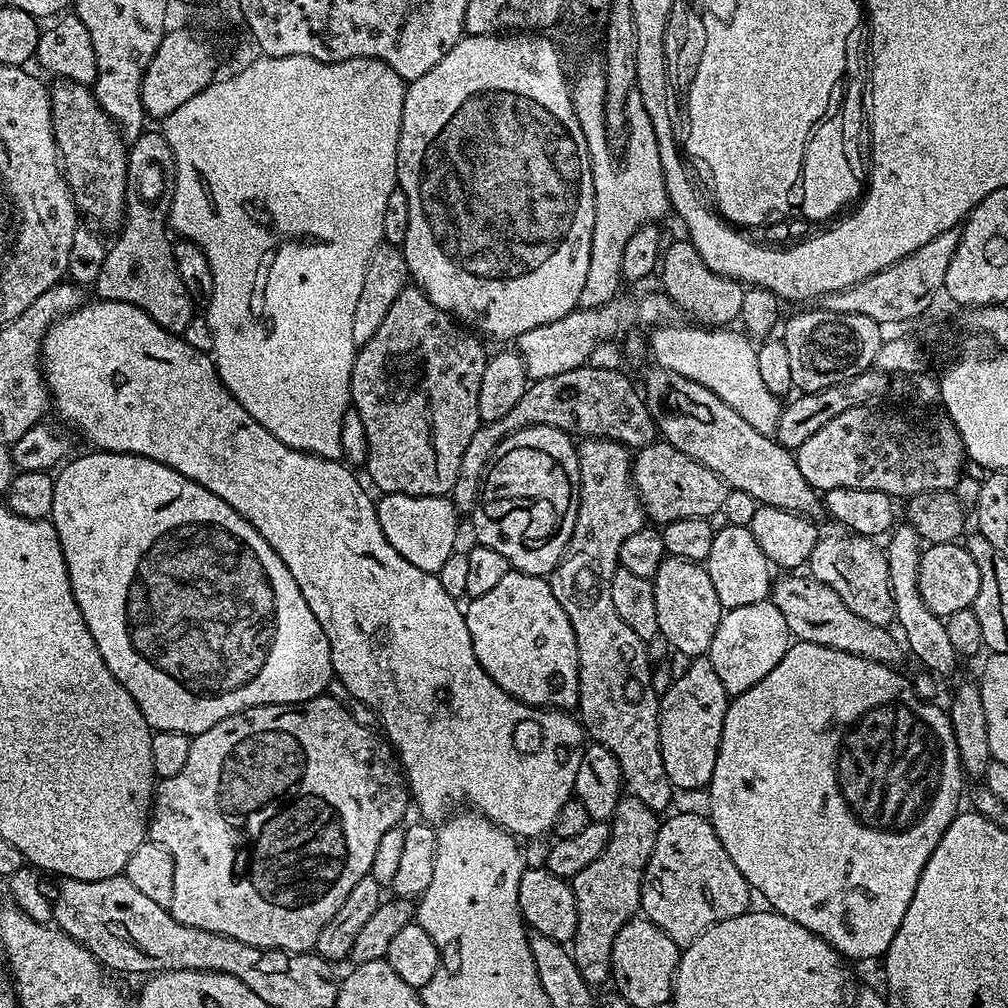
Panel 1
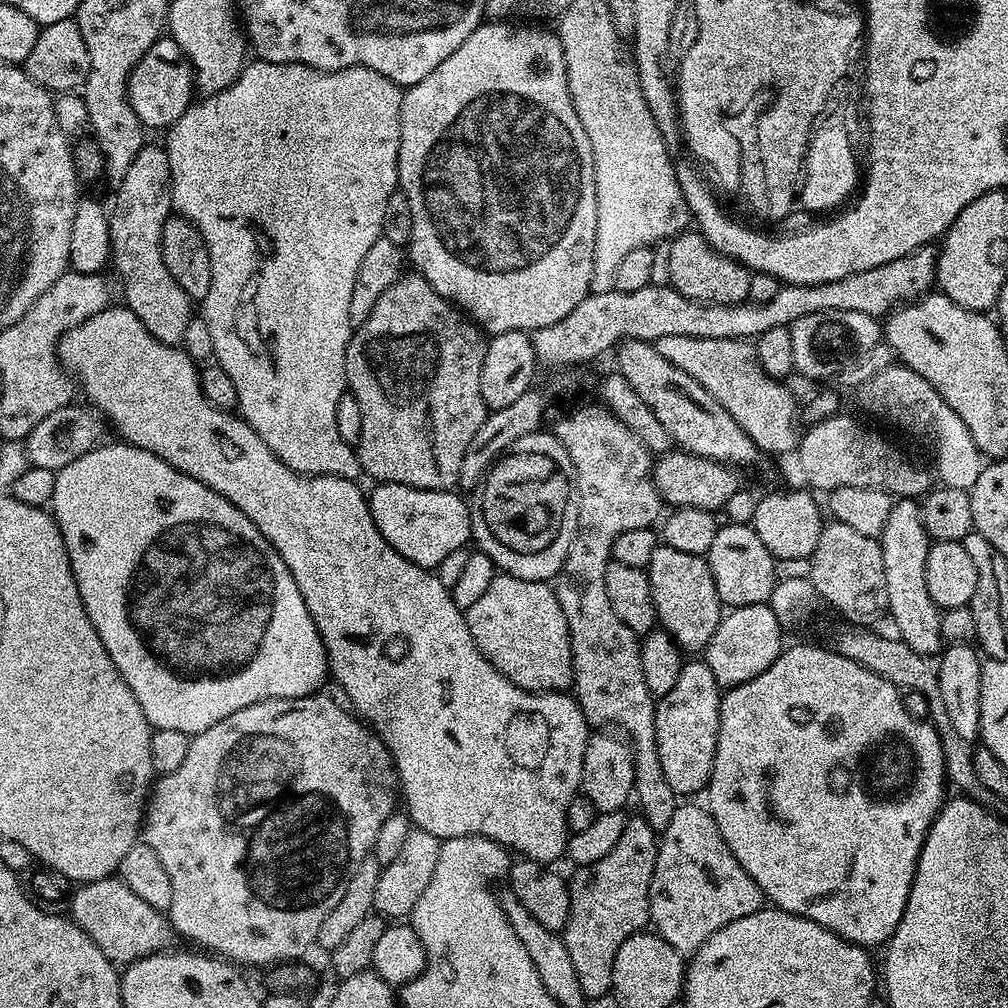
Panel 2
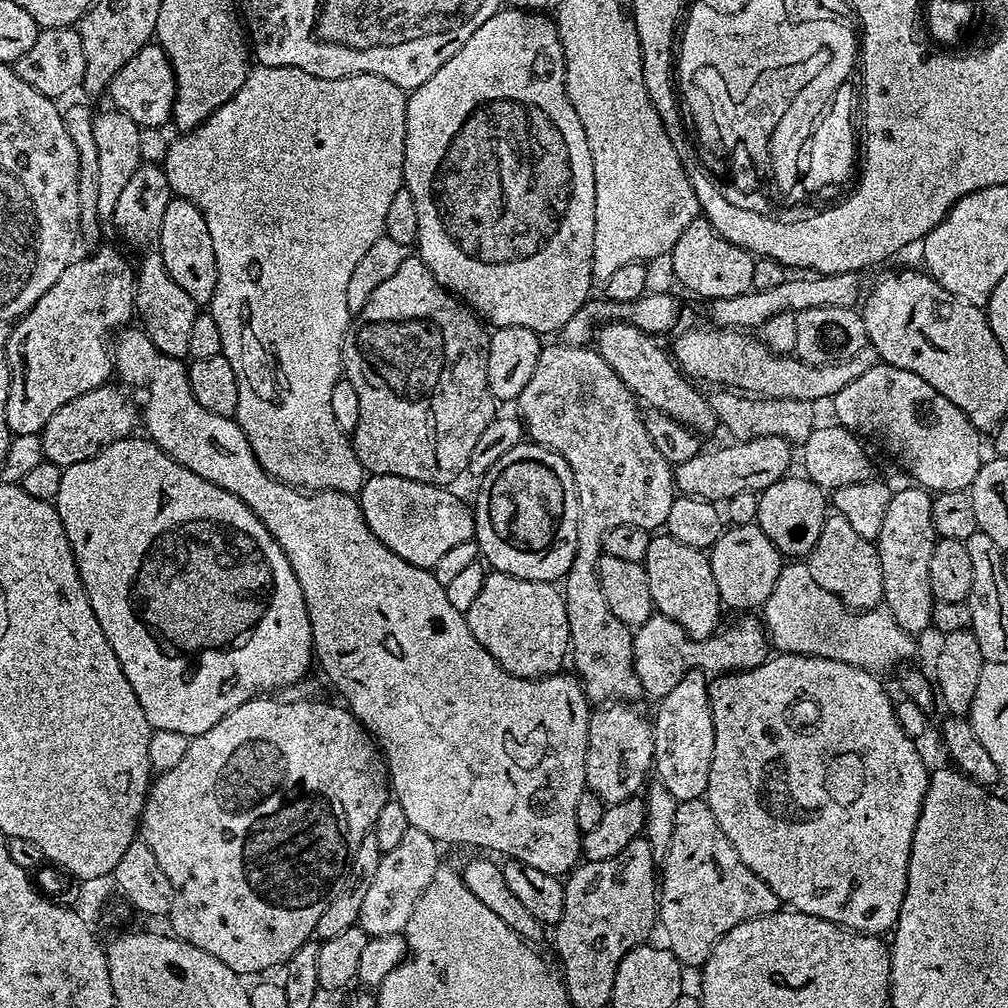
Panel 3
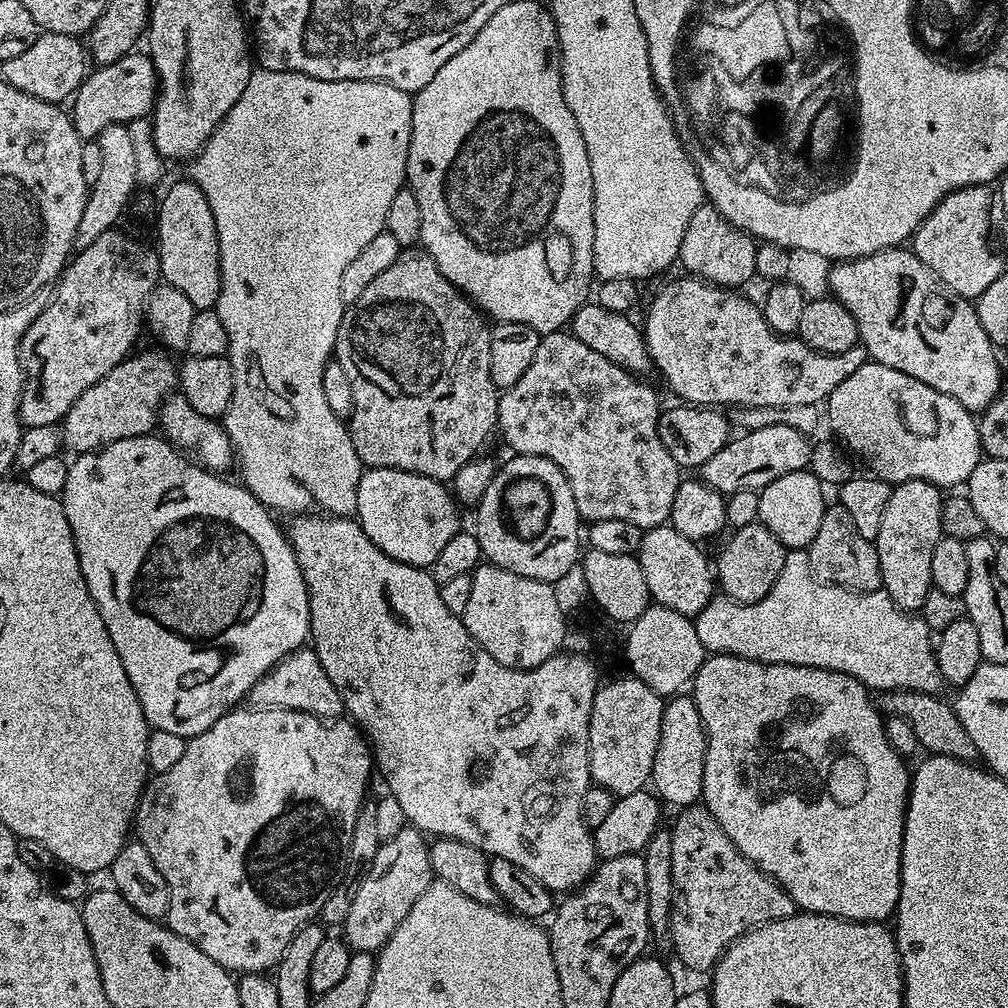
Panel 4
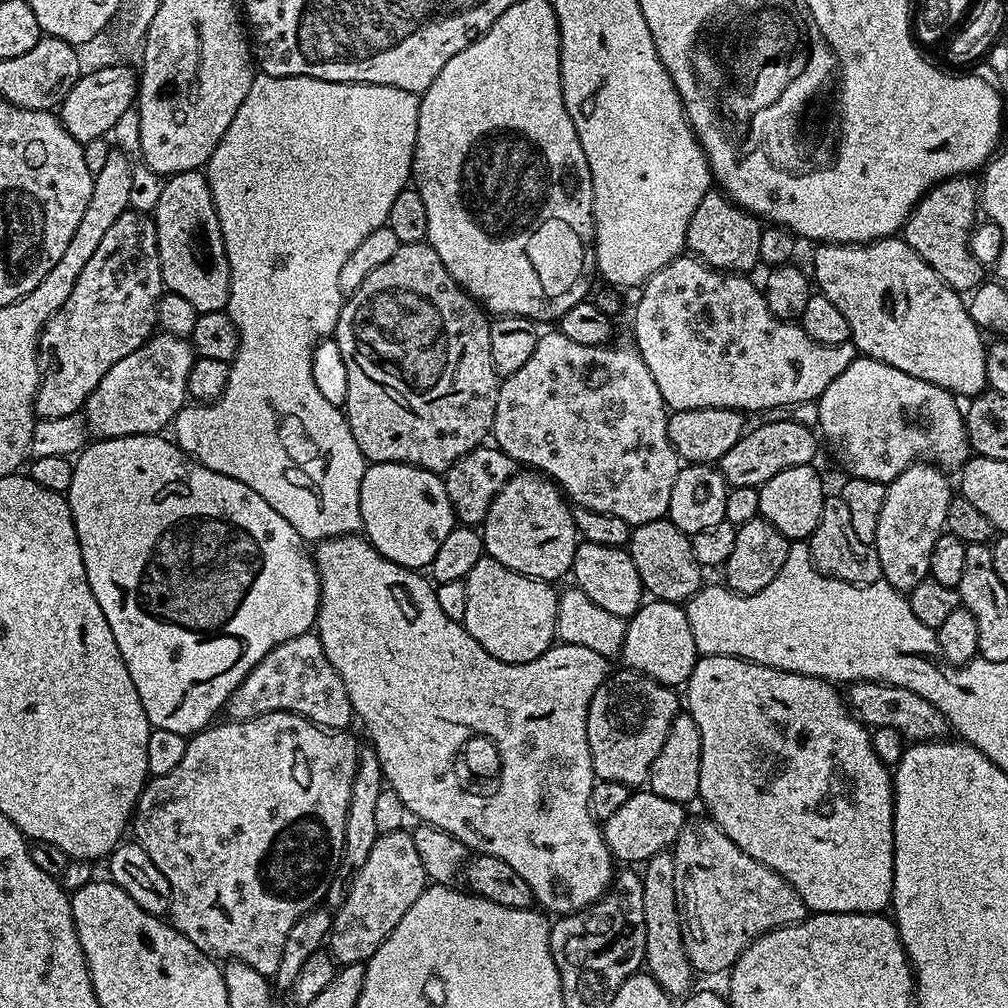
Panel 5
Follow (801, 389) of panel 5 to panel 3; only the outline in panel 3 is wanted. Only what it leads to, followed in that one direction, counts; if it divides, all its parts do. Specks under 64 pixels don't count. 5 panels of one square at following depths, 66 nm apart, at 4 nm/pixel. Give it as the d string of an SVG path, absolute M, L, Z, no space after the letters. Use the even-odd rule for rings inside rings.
M711 330L712 332L684 332L670 348L679 369L693 381L705 380L712 386L727 386L756 398L770 400L831 401L847 384L854 382L876 364L881 363L878 350L867 344L854 358L846 358L837 364L818 366L796 359L795 355L780 356L764 345L759 335L744 330Z

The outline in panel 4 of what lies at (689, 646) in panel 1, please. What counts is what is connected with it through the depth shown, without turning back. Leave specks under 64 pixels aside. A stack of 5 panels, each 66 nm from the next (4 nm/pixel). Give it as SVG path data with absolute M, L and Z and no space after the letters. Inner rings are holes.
M668 522L645 531L638 559L642 574L646 577L646 586L657 605L695 618L711 602L714 595L714 568L700 548L703 547L697 541L686 538L686 534L678 534L678 530Z

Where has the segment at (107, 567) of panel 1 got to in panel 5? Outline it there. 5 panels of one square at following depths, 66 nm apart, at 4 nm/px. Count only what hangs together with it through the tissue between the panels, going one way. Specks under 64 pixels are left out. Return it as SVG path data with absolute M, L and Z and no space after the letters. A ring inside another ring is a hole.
M160 434L123 436L89 443L75 457L72 465L74 478L70 478L66 499L78 534L90 590L94 598L98 598L98 606L102 606L102 614L106 614L110 630L114 630L114 642L118 642L118 650L122 650L130 678L134 678L134 690L138 690L138 698L142 698L142 710L146 710L149 725L174 730L174 734L188 738L217 719L216 711L227 705L232 691L248 677L254 666L258 666L258 662L262 662L262 658L266 658L266 654L270 654L270 650L290 638L298 638L298 634L313 631L320 605L320 575L316 572L313 553L304 537L290 526L290 522L286 522L286 518L282 518L282 514L278 514L278 510L274 510L274 506L270 506L270 502L266 502L266 498L262 498L262 494L254 494L254 490L250 490L246 482L238 482L238 478L210 470L199 460L193 460L180 449L179 444L164 438Z

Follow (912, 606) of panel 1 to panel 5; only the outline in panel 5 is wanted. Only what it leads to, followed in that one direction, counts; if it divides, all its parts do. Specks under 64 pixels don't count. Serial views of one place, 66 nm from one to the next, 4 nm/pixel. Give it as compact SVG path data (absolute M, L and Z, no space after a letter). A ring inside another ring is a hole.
M919 462L902 470L893 481L886 485L886 502L882 502L882 514L878 514L878 534L874 545L878 554L878 562L882 566L882 578L894 590L909 593L918 586L918 582L929 579L930 554L934 551L934 542L945 535L946 510L954 495L954 488L948 485L948 480L935 463Z

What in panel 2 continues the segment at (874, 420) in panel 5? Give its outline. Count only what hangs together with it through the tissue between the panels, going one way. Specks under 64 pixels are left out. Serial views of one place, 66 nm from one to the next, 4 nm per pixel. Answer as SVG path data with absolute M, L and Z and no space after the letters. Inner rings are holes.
M901 364L879 371L857 391L863 408L880 414L914 435L932 440L936 446L935 475L945 486L969 491L984 469L985 459L970 436L970 430L958 414L920 374Z

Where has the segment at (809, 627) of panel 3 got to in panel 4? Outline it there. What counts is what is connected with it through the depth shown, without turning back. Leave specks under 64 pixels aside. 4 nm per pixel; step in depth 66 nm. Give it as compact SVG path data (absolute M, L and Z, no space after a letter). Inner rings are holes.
M792 550L785 555L782 574L770 586L770 594L753 604L740 604L723 594L713 595L711 602L694 618L694 627L702 646L712 654L741 656L762 664L793 664L834 670L858 678L870 690L911 690L927 692L930 672L930 630L919 615L901 610L887 592L851 592L836 584L824 584L810 570L808 553Z

